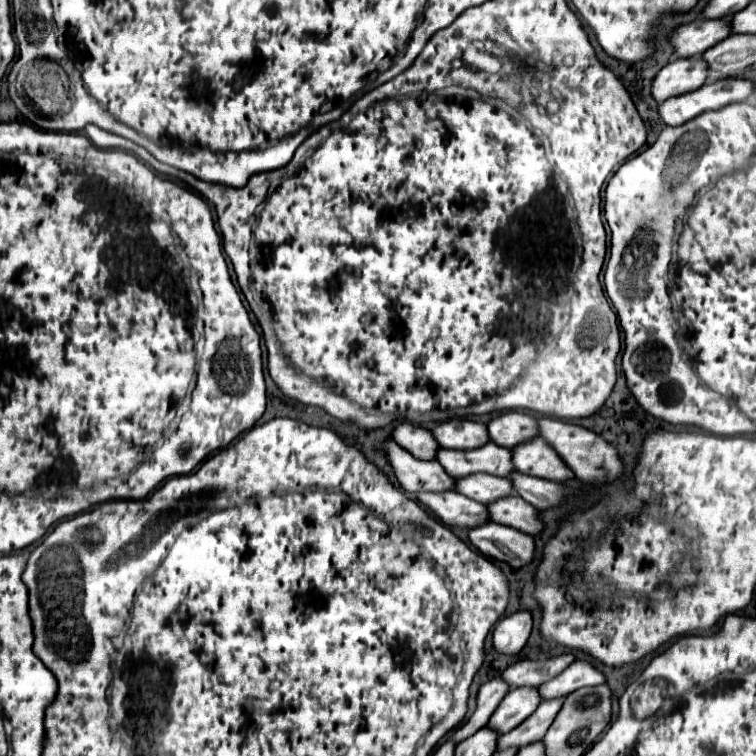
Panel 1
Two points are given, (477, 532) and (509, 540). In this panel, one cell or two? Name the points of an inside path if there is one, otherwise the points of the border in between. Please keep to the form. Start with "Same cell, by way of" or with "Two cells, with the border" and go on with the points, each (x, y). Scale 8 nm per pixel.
Same cell, by way of (499, 531)

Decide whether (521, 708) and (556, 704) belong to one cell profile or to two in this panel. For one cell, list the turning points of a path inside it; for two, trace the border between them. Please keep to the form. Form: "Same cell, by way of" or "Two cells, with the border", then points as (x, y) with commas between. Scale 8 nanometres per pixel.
Two cells, with the border (501, 734), (509, 733), (512, 729), (518, 727), (520, 723), (523, 723), (536, 711), (538, 705), (543, 700)

